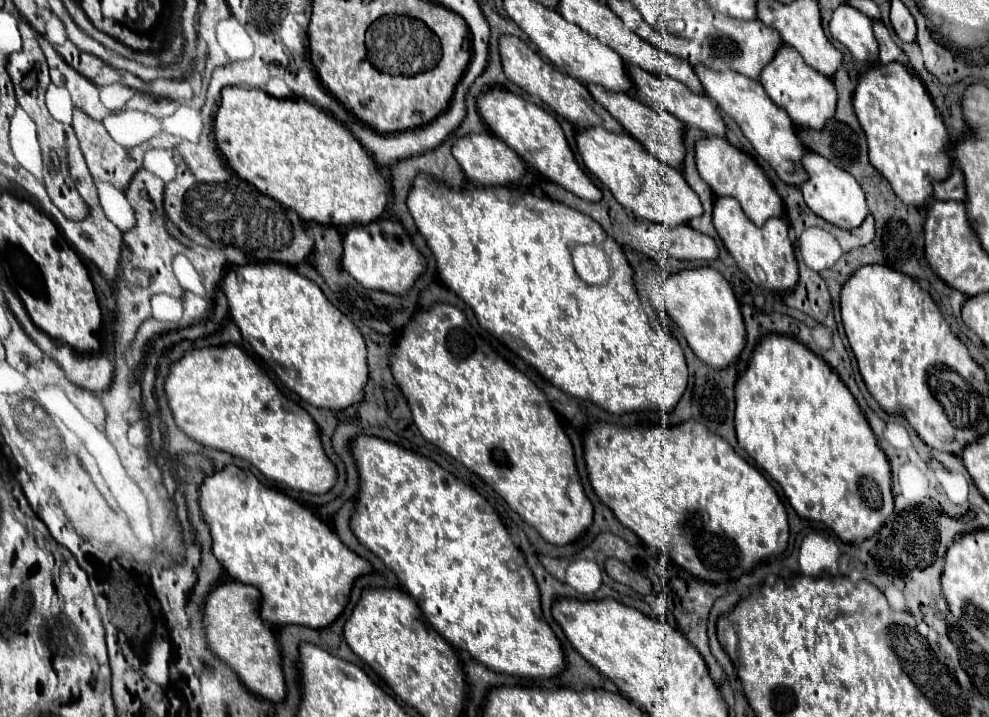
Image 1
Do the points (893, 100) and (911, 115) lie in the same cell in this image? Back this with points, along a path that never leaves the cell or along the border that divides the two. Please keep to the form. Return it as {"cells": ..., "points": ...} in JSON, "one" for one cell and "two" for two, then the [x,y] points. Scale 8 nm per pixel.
{"cells":"one","points":[[897,109]]}

